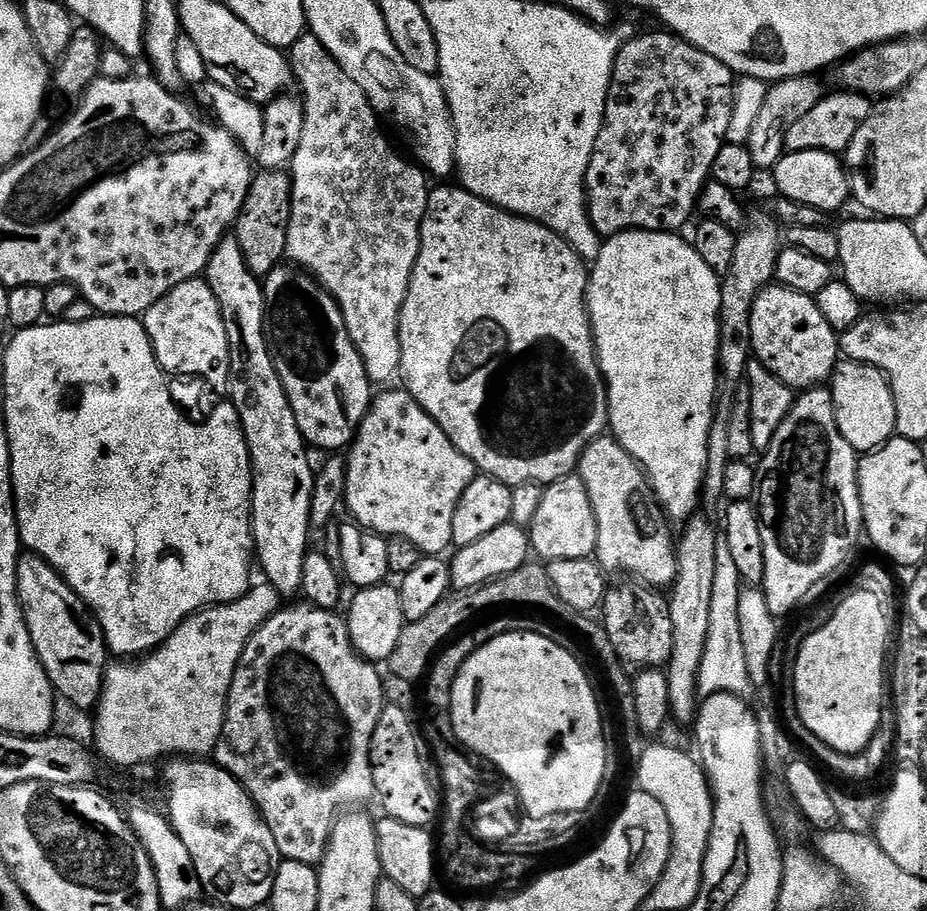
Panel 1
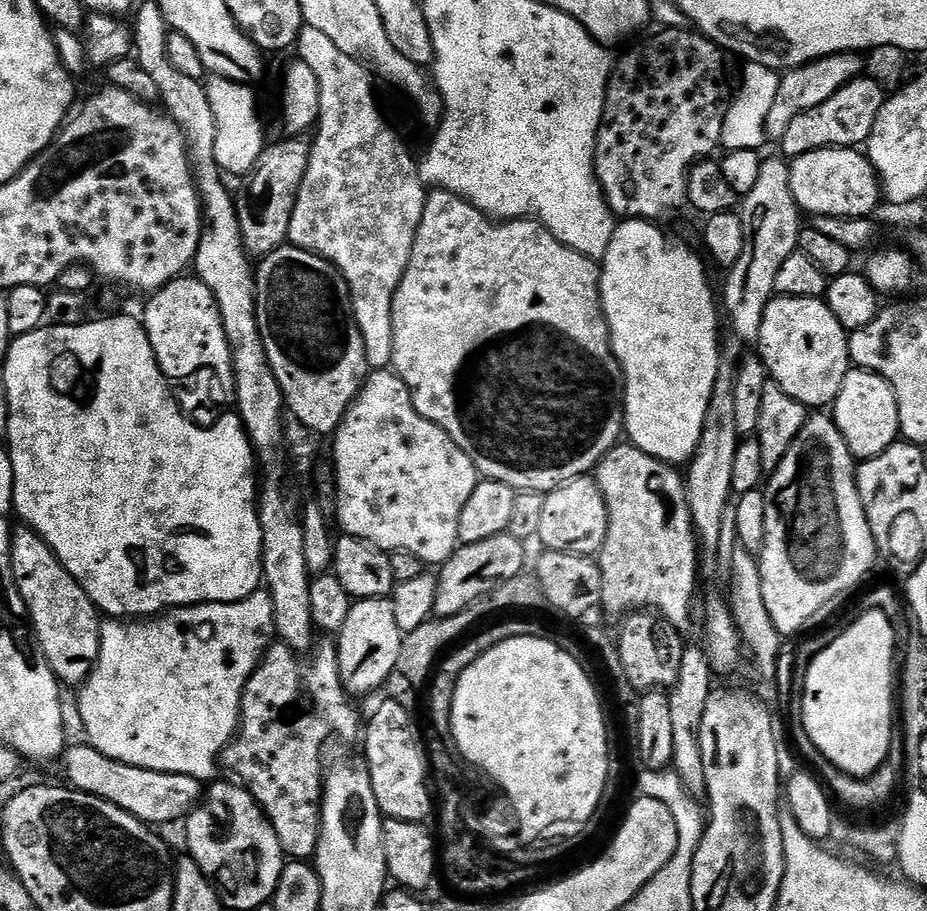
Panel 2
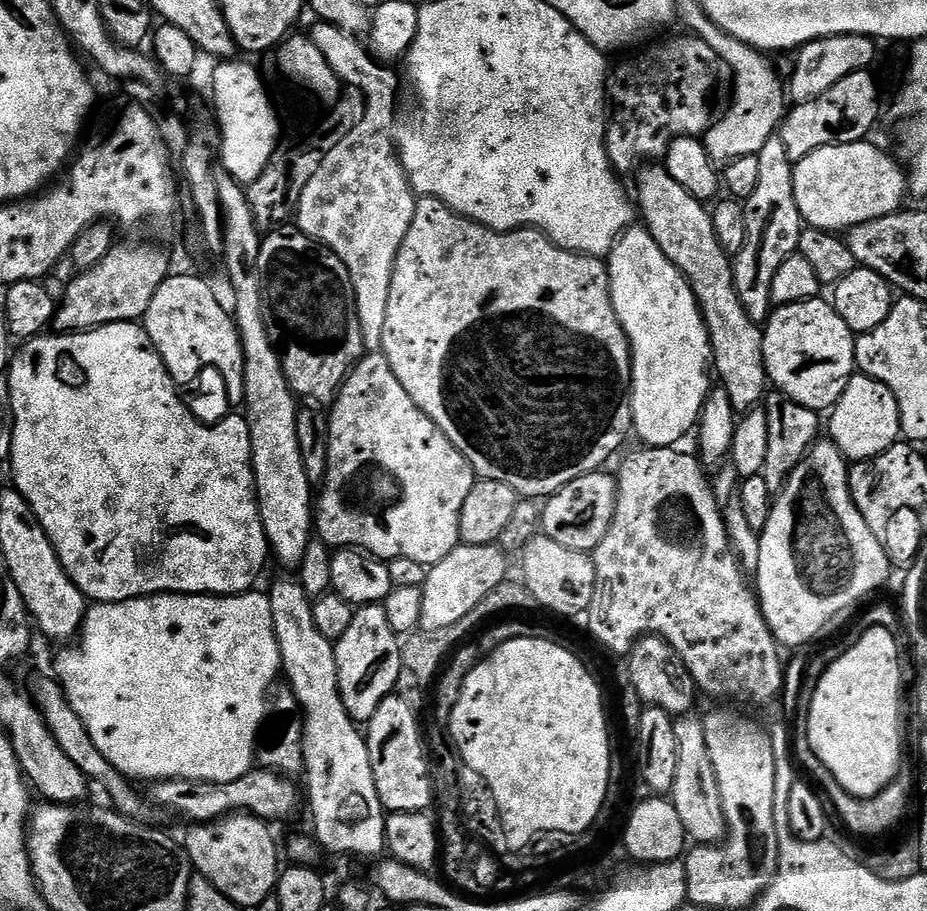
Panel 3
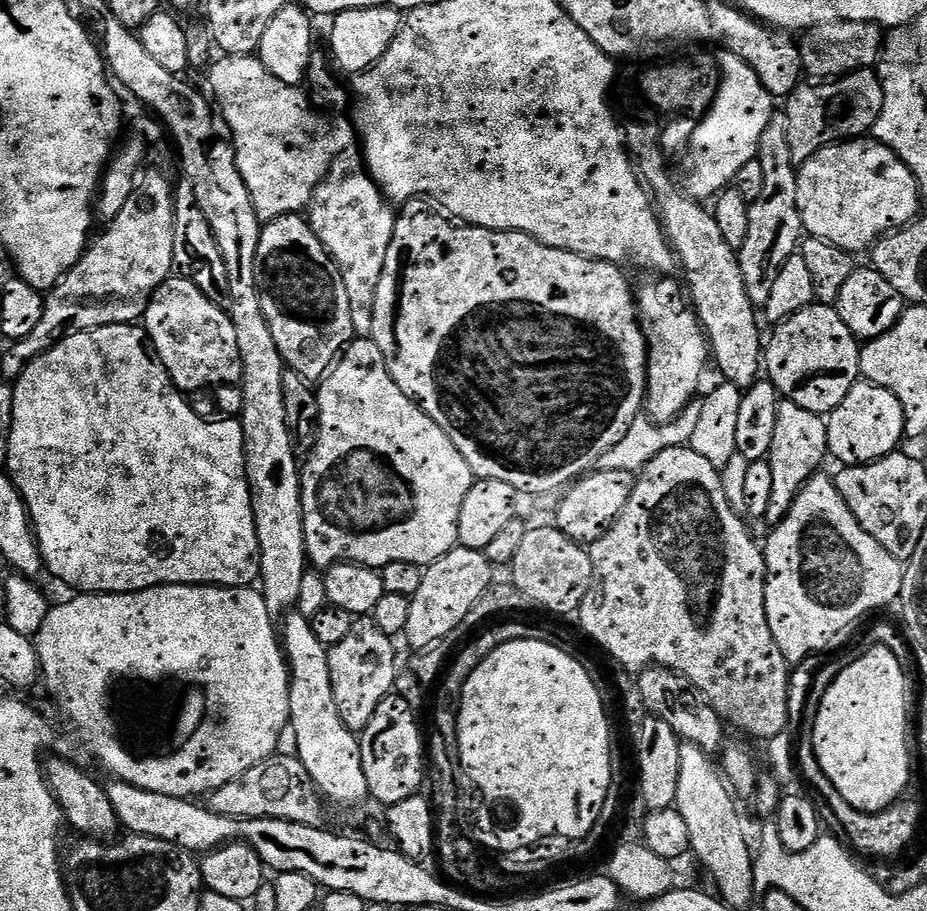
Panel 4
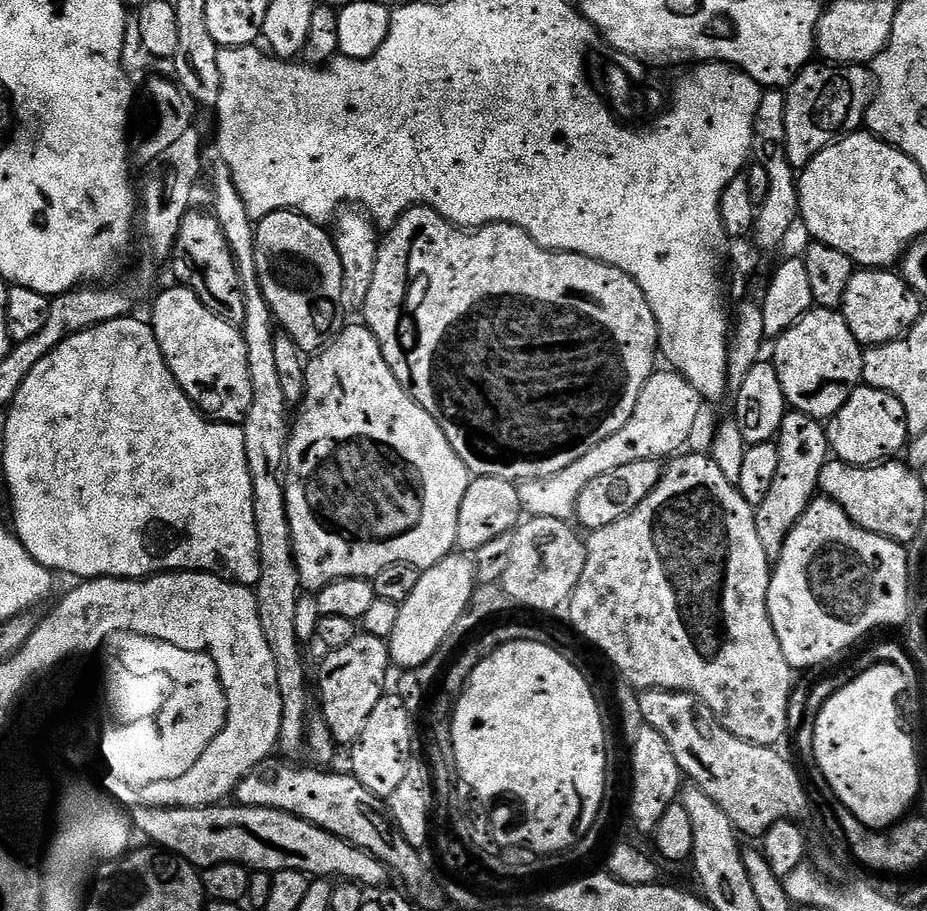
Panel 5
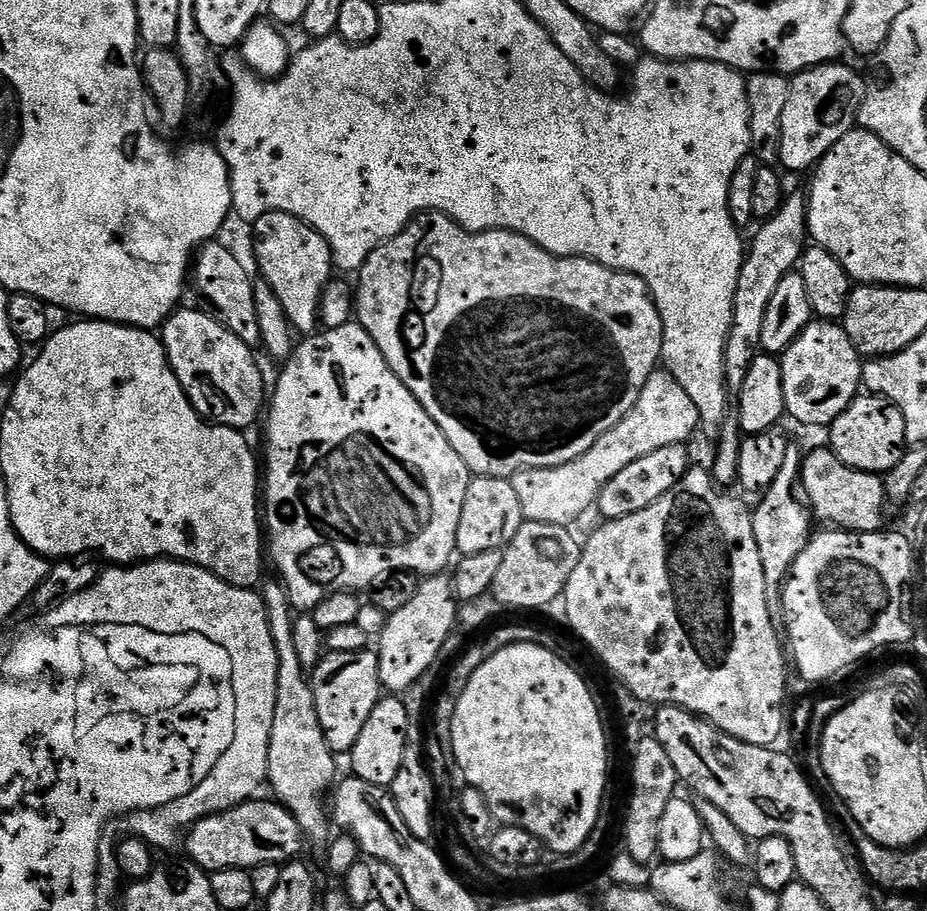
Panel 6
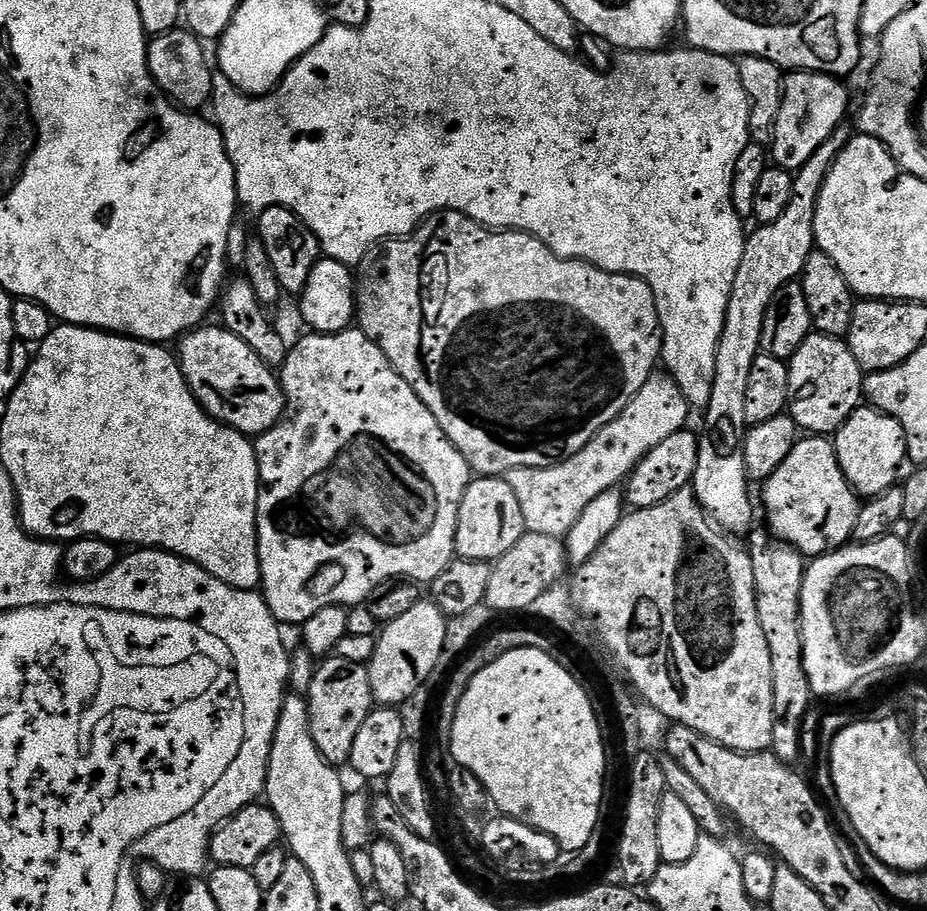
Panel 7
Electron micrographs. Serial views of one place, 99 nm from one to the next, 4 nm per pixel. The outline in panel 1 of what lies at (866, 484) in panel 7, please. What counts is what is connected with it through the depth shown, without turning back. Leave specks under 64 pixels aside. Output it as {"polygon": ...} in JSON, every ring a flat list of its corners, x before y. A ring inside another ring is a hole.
{"polygon":[[847,358,841,359,832,374,830,391,838,430,842,430,842,438,846,438,846,442,850,442,850,446,858,454,877,452,887,440,897,435,892,388,884,373,874,366]]}

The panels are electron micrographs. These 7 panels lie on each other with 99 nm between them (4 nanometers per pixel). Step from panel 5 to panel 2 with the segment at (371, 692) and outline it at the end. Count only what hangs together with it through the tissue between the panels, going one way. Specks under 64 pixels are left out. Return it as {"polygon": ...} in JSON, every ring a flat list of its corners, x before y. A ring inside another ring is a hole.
{"polygon":[[366,598,353,603,350,615,346,617,346,622,338,633,336,644,340,677,348,690,349,697,364,696,375,688,380,690,385,687,390,674,396,671,403,641,391,599]]}

